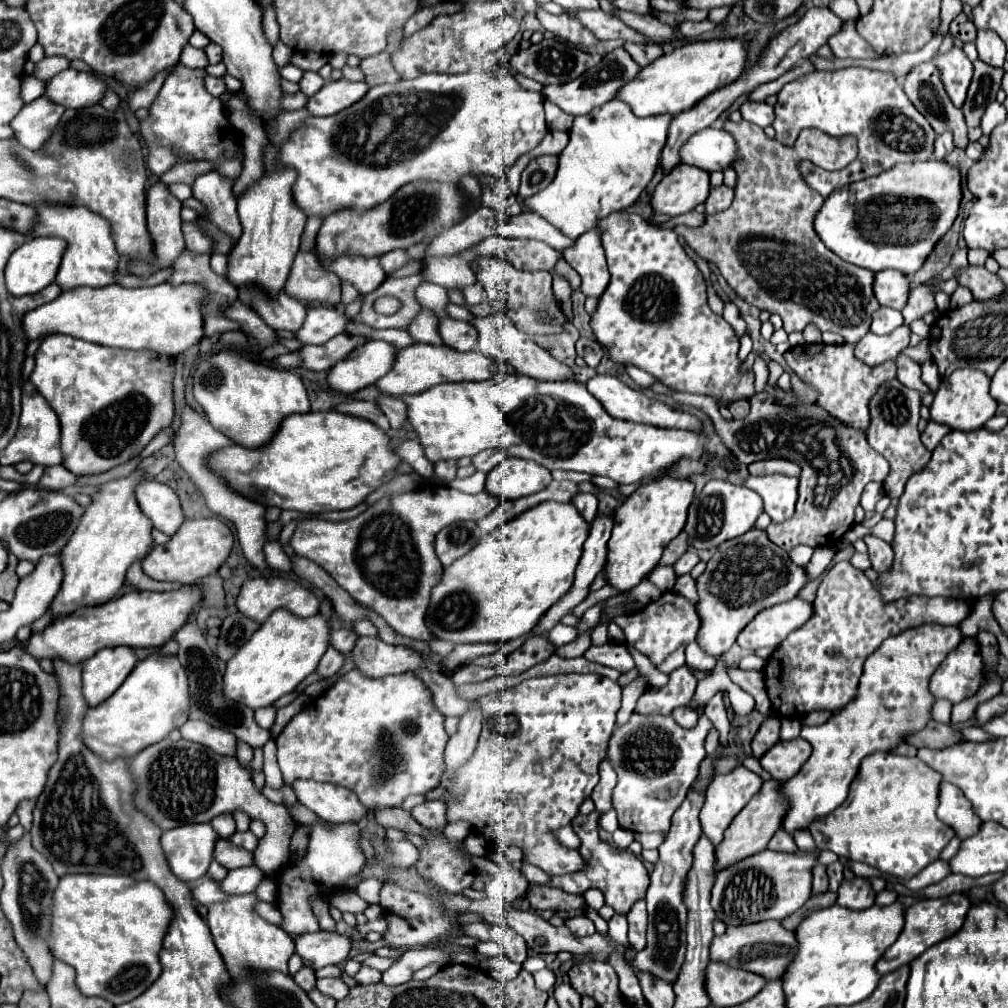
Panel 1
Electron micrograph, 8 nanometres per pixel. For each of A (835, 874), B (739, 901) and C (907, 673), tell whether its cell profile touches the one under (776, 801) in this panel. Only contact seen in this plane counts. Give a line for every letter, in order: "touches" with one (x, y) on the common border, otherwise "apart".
A: apart
B: touches (741, 859)
C: touches (784, 803)

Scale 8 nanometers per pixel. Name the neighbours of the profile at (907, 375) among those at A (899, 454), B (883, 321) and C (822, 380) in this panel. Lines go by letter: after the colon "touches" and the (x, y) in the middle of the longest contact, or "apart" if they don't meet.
A: touches (907, 386)
B: apart
C: touches (896, 368)

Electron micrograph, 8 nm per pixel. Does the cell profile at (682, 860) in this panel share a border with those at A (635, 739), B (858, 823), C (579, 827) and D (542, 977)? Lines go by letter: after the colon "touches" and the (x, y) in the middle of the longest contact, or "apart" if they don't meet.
A: touches (676, 808)
B: apart
C: touches (648, 885)
D: apart

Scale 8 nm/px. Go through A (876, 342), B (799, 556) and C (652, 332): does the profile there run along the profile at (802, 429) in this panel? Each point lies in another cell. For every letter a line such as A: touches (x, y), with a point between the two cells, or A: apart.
A: apart
B: touches (800, 544)
C: touches (697, 393)

